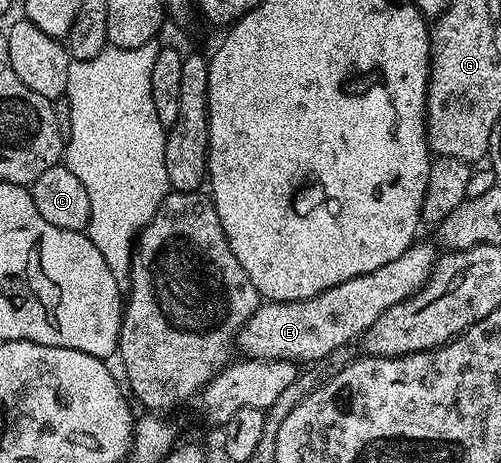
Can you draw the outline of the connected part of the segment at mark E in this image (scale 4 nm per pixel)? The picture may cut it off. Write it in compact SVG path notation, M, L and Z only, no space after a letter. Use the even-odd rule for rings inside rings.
M416 242L407 247L407 252L401 258L393 258L393 262L385 262L385 266L377 266L377 270L369 270L369 274L361 274L357 278L349 278L349 282L341 282L313 298L281 302L273 300L260 303L237 337L237 348L244 357L252 360L289 360L292 362L314 362L325 358L325 354L338 348L346 348L352 342L358 341L363 333L377 322L377 318L389 310L389 306L397 306L397 302L409 299L421 286L427 282L429 274L435 269L437 248L434 243L422 244Z

